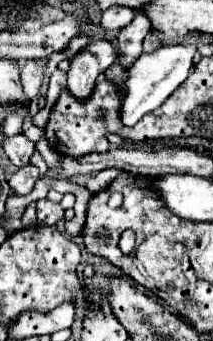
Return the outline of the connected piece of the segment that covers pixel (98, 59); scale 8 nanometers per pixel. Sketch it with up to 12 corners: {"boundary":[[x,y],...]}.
{"boundary":[[92,41],[68,69],[68,93],[86,101],[116,61],[110,41]]}

